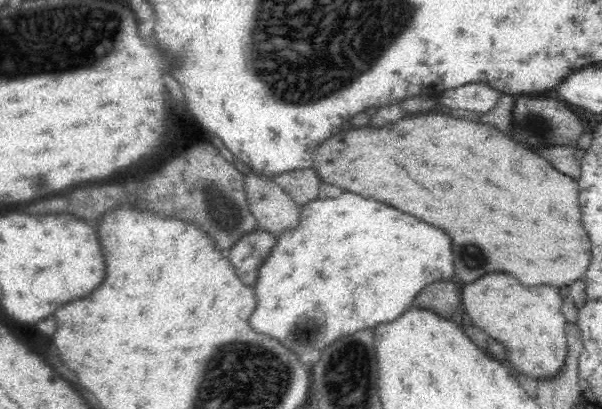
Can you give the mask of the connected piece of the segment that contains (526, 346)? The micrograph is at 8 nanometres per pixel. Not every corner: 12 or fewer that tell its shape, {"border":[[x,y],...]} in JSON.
{"border":[[511,274],[463,288],[477,328],[535,379],[563,366],[565,318],[555,286]]}

